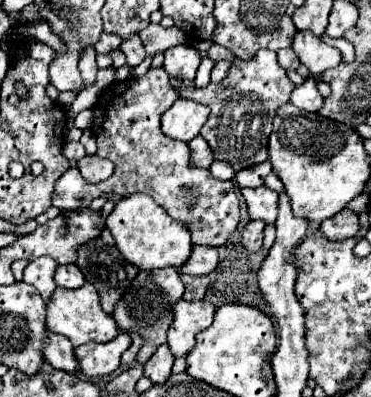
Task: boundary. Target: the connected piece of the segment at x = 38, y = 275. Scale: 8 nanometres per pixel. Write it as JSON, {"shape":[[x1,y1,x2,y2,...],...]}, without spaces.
{"shape":[[39,257,25,267,23,281,33,285,39,291,39,295,45,299,45,303,51,301,51,295,57,287,55,281,53,281,55,269,57,269,57,263,51,257]]}

